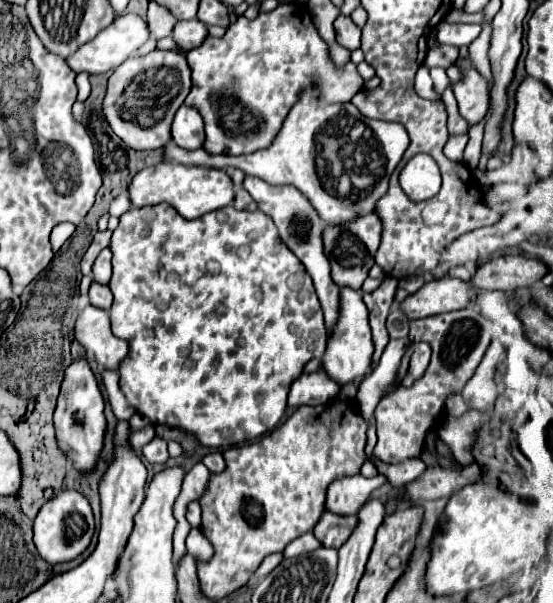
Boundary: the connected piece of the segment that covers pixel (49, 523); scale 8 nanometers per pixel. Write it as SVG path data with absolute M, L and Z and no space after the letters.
M63 491L59 497L47 501L33 521L33 543L37 547L37 553L51 565L77 559L89 547L93 533L93 511L87 497L79 491Z

